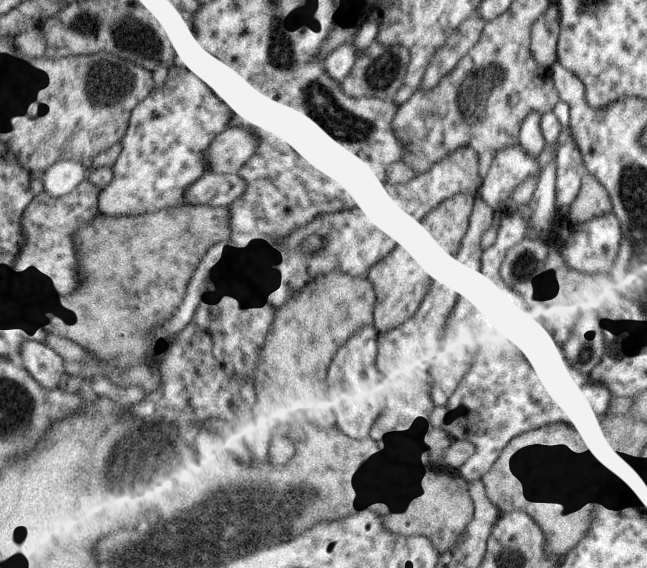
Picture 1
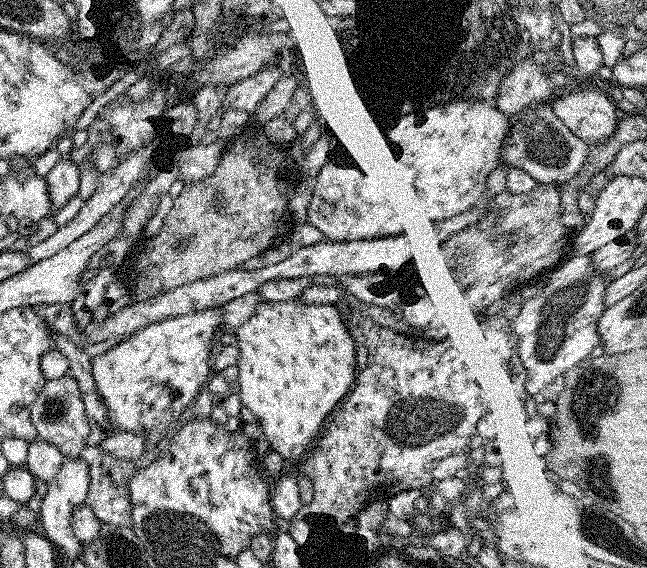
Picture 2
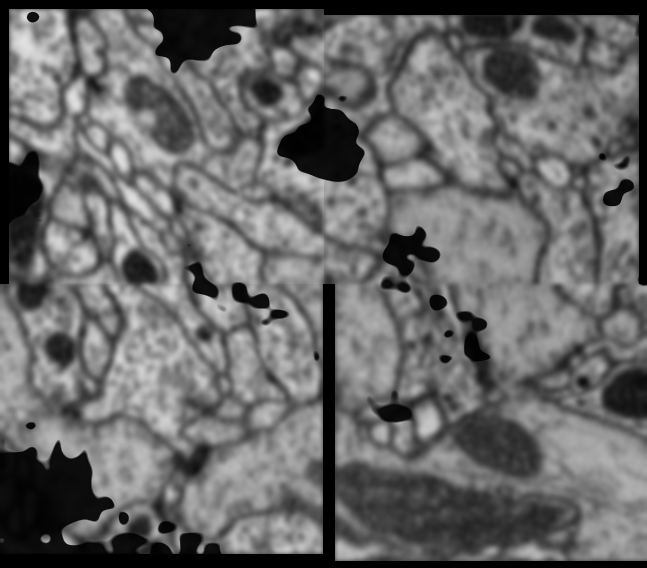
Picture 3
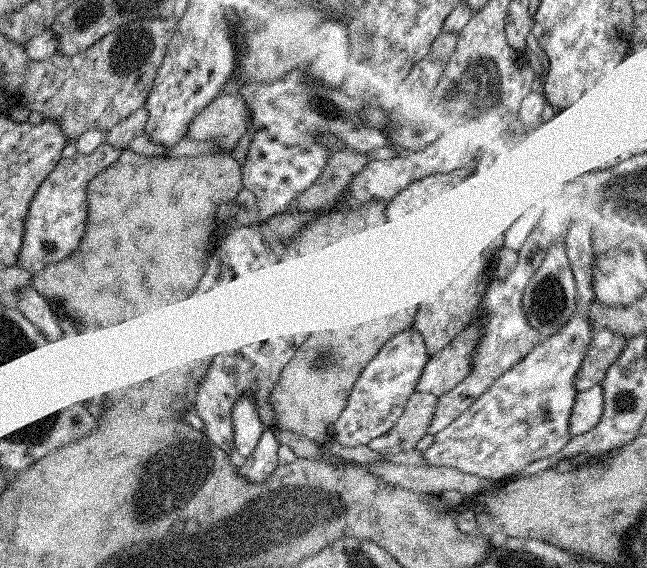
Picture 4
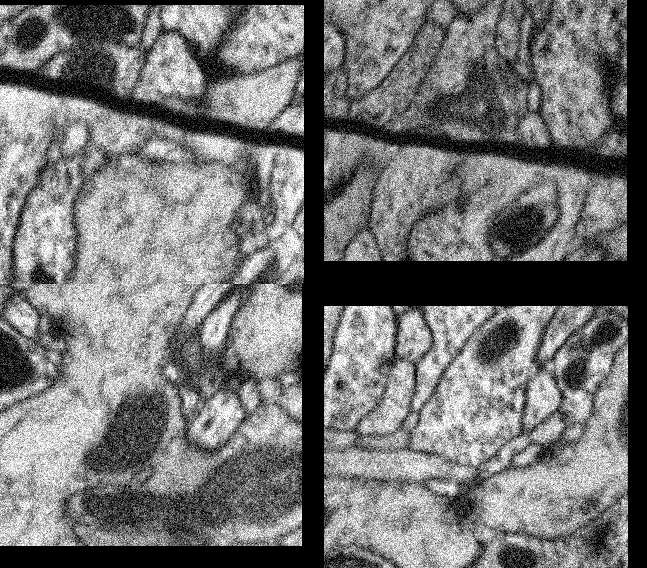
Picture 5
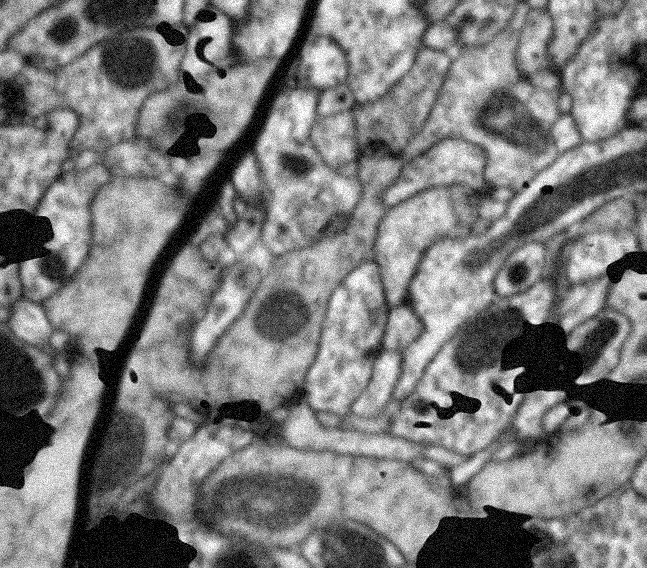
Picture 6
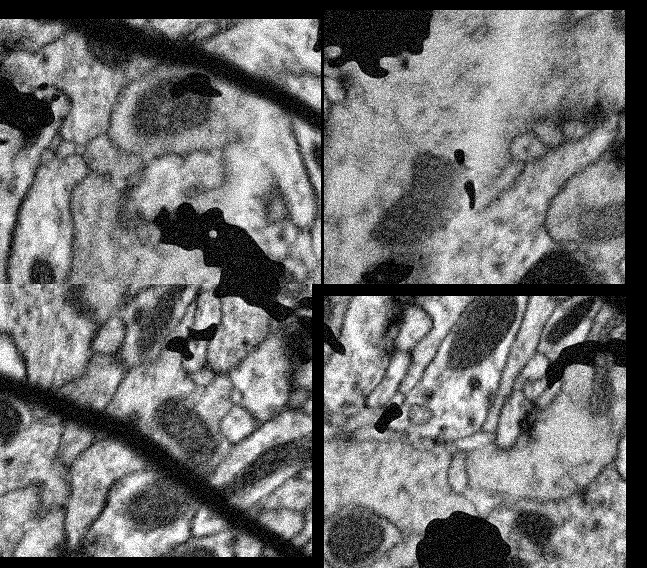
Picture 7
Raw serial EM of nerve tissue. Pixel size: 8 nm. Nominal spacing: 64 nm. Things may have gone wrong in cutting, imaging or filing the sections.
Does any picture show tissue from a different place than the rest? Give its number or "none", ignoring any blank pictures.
2

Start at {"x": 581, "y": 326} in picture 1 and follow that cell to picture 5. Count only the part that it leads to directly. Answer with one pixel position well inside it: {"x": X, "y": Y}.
{"x": 543, "y": 396}

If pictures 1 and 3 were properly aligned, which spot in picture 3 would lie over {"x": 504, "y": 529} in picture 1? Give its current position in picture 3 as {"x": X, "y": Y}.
{"x": 154, "y": 518}

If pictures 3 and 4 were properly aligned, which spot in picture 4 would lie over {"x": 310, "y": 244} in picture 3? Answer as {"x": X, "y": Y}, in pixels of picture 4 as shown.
{"x": 335, "y": 206}

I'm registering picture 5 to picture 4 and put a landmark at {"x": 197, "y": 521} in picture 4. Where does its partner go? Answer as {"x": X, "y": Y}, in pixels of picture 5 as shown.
{"x": 159, "y": 477}

